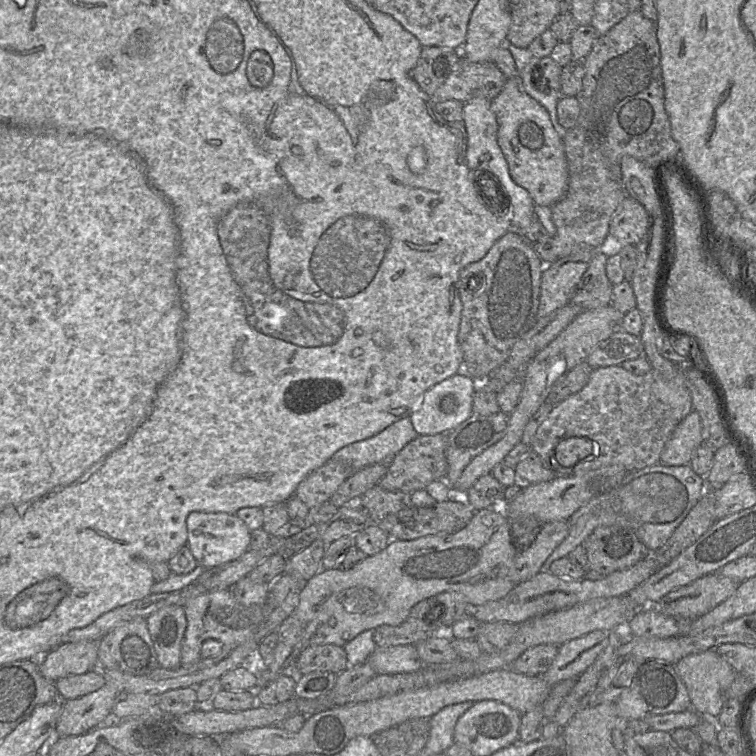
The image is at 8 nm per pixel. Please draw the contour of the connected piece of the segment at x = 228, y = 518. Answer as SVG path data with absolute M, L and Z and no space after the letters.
M194 511L187 516L186 526L188 532L186 546L192 552L198 566L204 569L227 564L238 559L249 549L251 531L235 514Z

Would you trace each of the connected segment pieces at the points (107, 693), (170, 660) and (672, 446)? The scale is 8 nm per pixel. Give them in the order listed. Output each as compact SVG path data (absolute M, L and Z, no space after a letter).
M106 683L92 693L63 701L55 736L77 736L96 728L112 712L118 694L115 686Z
M182 606L163 607L146 618L160 667L176 669L181 665L181 642L187 619Z
M693 410L675 428L661 453L659 463L667 466L689 465L704 441L705 431L700 415Z

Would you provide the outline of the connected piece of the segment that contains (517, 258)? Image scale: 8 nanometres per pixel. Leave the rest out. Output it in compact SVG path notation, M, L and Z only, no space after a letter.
M508 231L481 260L460 271L462 313L458 343L464 358L462 372L476 381L484 381L506 361L512 347L536 325L545 266L522 235Z

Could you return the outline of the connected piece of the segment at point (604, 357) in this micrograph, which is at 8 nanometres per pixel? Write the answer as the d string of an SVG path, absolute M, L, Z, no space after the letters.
M619 331L600 342L585 361L592 368L599 368L621 365L624 361L643 355L644 347L640 336Z

